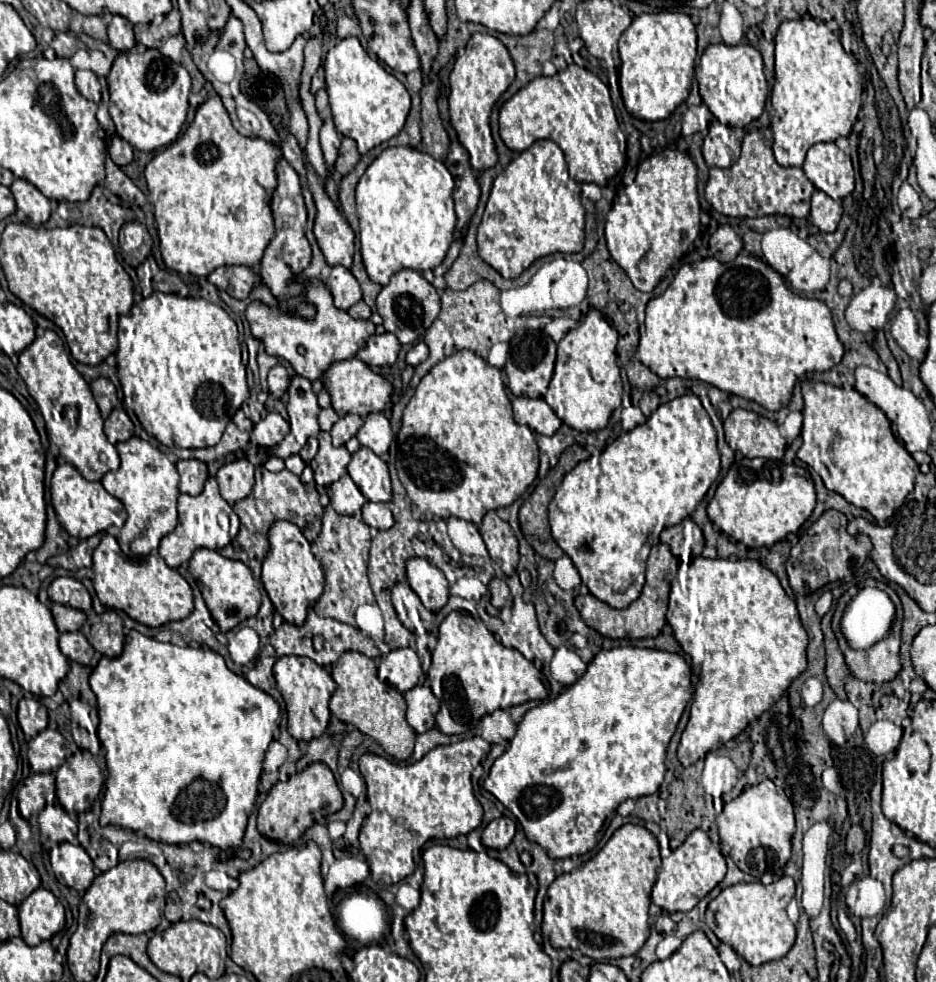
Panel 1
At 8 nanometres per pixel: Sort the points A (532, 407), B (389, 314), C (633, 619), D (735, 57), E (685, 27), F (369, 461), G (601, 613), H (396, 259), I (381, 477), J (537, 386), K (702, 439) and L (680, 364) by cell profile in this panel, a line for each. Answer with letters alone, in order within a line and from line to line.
A
B
C G
D
E
F I
H
J
K
L

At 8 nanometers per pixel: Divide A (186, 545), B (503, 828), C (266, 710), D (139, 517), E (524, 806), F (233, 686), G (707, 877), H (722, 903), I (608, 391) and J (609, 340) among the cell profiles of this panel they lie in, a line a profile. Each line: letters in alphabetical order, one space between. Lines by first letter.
A
B
C F
D
E
G
H
I J

